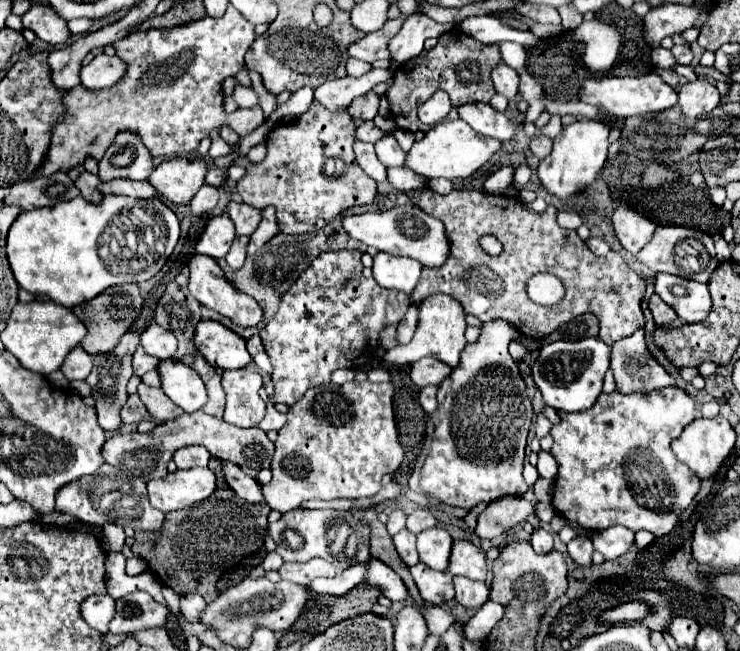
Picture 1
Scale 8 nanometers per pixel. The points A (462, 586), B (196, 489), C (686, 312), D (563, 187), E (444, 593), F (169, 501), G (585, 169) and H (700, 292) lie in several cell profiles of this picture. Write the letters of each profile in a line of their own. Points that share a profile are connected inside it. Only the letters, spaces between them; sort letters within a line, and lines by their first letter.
A
B F
C H
D G
E

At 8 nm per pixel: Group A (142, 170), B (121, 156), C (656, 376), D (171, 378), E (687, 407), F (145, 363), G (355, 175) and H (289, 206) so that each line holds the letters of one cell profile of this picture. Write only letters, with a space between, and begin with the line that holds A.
A B
C
D
E
F
G H

